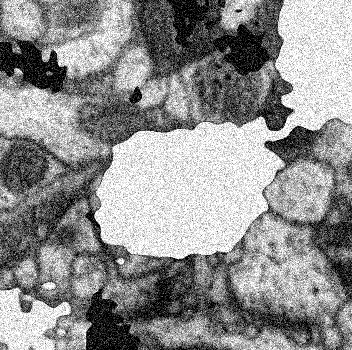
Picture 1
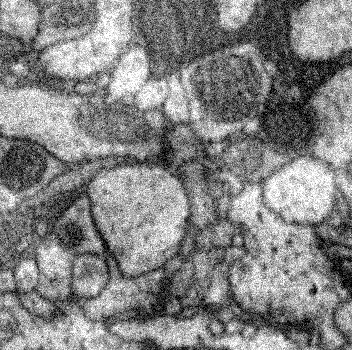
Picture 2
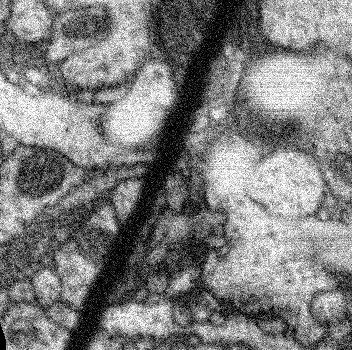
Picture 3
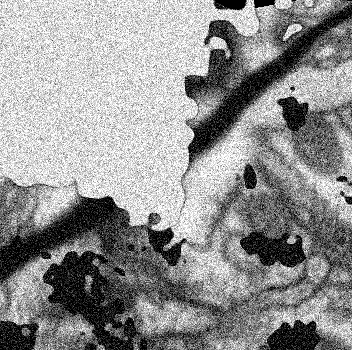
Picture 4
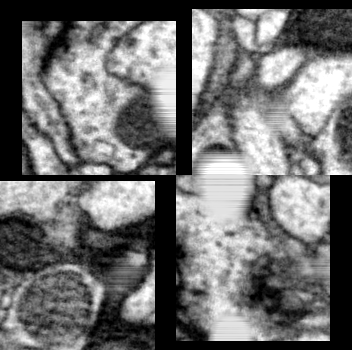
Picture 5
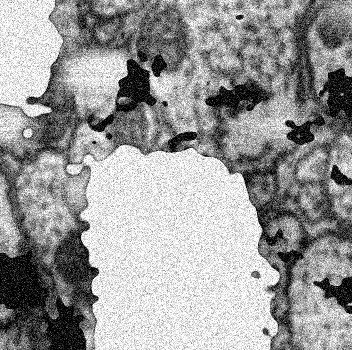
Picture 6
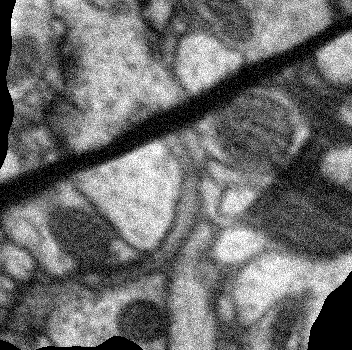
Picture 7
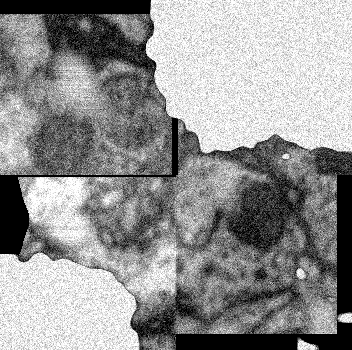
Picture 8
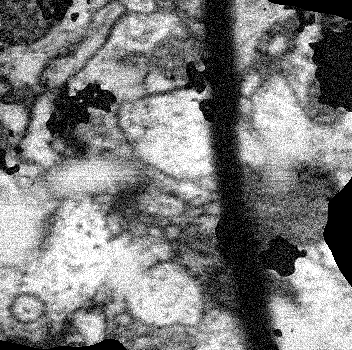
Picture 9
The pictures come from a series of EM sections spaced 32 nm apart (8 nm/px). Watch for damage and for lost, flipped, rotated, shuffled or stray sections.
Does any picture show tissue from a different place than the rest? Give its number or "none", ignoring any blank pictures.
6

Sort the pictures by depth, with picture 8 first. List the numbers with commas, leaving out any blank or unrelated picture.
8, 5, 7, 9, 4, 3, 2, 1

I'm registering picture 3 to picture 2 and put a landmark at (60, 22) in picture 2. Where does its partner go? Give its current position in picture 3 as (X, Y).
(78, 30)

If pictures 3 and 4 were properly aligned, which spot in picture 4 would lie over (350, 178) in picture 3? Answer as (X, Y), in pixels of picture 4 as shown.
(7, 208)

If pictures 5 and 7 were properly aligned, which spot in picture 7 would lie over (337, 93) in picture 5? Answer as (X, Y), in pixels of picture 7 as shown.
(281, 293)

